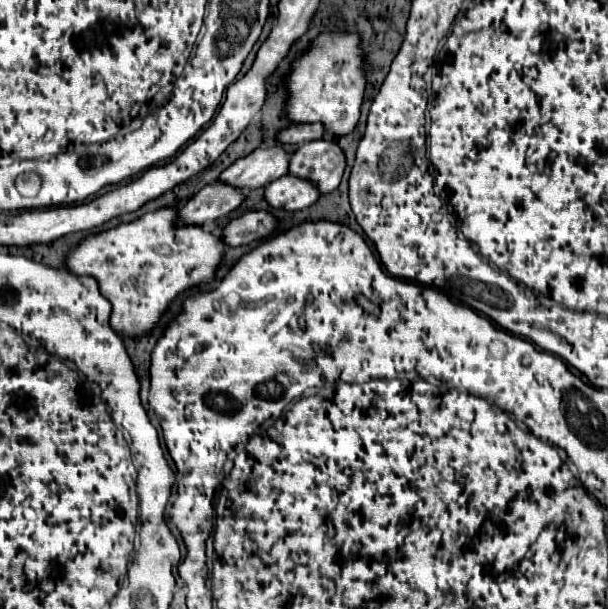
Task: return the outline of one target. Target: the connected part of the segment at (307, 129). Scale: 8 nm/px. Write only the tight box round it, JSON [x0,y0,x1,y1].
[277,123,325,145]

